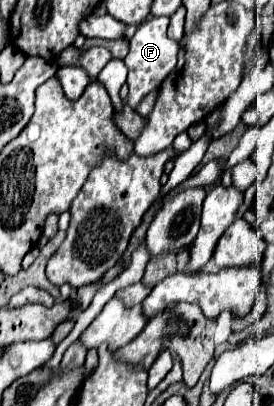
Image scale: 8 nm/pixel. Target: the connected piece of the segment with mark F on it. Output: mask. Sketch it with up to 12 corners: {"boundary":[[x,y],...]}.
{"boundary":[[150,17],[130,39],[126,103],[136,107],[176,67],[168,17]]}

